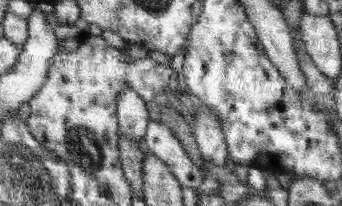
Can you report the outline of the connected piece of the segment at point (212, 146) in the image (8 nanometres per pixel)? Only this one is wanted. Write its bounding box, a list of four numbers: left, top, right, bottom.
[194,108,226,166]

